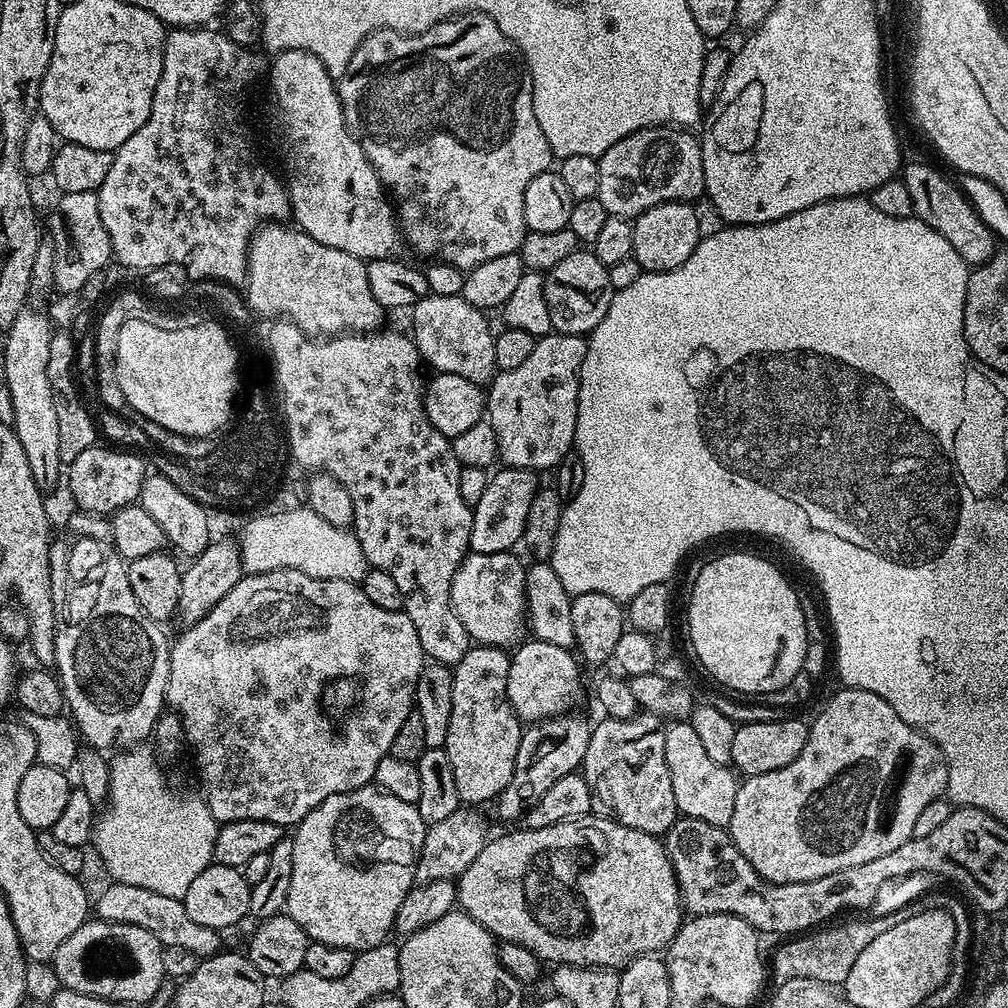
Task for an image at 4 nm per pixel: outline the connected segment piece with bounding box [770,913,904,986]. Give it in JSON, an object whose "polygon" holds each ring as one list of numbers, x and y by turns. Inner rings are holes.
{"polygon":[[891,913,888,916,873,915,872,920,848,919,852,918,844,918,785,939,781,943,784,945,773,954,772,960,770,956,771,975,773,972,780,982,790,978,814,978,814,982,843,985,846,974,850,974,850,969,854,967,854,961,862,955,862,950,866,950,866,946,870,946,870,942,874,942,874,938,879,938,885,930,896,926,896,920,904,922,904,918,896,918]]}

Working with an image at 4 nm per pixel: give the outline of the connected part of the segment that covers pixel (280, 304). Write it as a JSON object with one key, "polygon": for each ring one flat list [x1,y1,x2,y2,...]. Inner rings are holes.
{"polygon":[[268,222,252,237,248,246,247,306,255,315,284,317,305,334,327,338,337,334,370,332,381,327,385,309,370,290,365,261,322,246,305,232,284,222]]}

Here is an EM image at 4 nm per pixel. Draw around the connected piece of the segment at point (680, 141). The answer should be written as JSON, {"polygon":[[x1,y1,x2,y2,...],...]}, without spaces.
{"polygon":[[661,126,659,128,643,128,634,134,630,134,626,138,622,138,622,142,614,142,614,146,610,146,610,150,606,150,598,158,600,161,600,169,598,170,598,194,596,199,602,202,602,206,608,211,609,216,623,216,625,218,635,218,641,216,646,210,650,210,659,204,666,202,674,202,675,200,683,200,685,202,696,202,704,196,704,175,702,174,702,150,700,149,700,141,691,131,685,130,679,126]]}

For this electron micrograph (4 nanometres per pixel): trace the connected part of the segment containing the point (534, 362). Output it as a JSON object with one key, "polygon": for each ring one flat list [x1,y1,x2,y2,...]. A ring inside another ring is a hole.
{"polygon":[[558,331,539,337,530,358,514,370,497,371,492,383,486,388,486,419,494,426,498,438,498,460,509,468,555,469,573,451,578,422,578,386,580,364,586,358,588,342,584,336,567,336]]}

